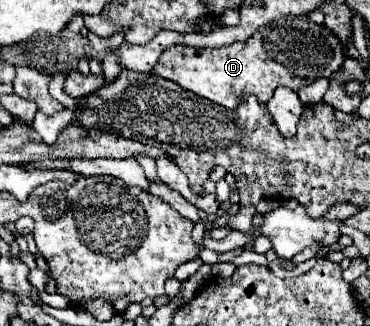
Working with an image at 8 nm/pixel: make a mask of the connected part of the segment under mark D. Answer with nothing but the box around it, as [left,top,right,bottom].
[151,16,345,110]

